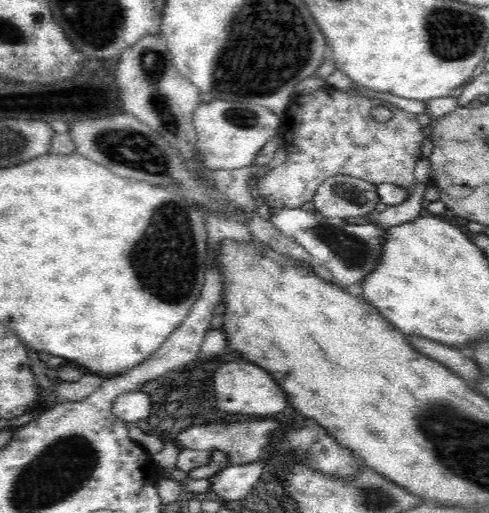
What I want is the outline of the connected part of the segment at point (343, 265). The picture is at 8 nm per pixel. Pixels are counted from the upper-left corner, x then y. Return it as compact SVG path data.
M284 208L271 212L270 222L282 233L294 237L312 257L312 266L325 266L332 272L336 285L346 289L354 284L362 284L376 262L380 262L380 250L390 227L380 227L372 221L351 221L328 218L319 211L306 211L302 208Z

